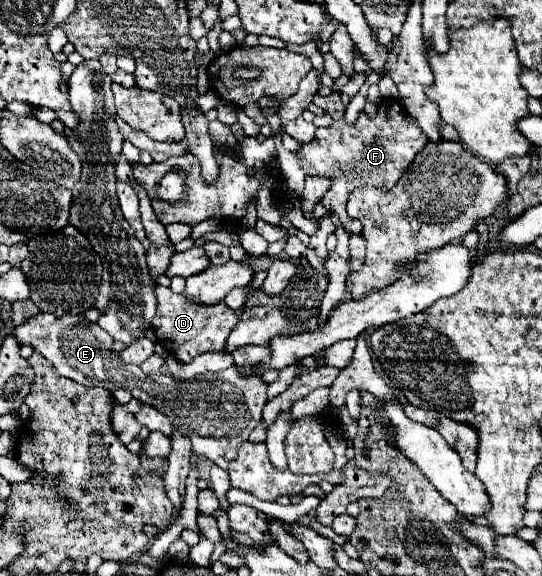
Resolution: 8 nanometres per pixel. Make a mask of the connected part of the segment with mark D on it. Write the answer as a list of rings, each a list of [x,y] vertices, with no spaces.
[[[155,286],[155,296],[157,296],[157,314],[151,326],[161,346],[181,364],[189,364],[199,354],[223,350],[227,336],[231,334],[233,326],[239,320],[237,312],[231,310],[225,302],[211,304],[211,306],[195,304],[187,300],[183,294],[175,294],[169,286]]]

